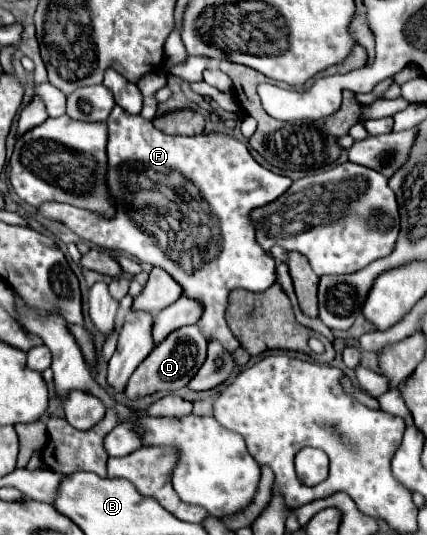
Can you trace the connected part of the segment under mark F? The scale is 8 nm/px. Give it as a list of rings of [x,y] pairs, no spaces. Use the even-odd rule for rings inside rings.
[[[113,107],[107,125],[109,125],[107,185],[117,205],[115,219],[103,219],[95,213],[63,203],[41,205],[39,213],[47,219],[65,223],[73,233],[77,233],[85,241],[105,249],[121,249],[143,263],[151,263],[153,267],[165,269],[181,285],[183,297],[195,299],[203,305],[203,315],[197,321],[197,327],[201,329],[203,337],[207,341],[217,339],[225,347],[225,351],[233,353],[239,347],[239,343],[225,321],[229,293],[233,289],[265,291],[269,285],[275,283],[275,261],[255,241],[255,229],[249,221],[249,211],[275,201],[281,193],[289,189],[293,181],[289,177],[271,173],[269,169],[261,167],[241,141],[225,133],[213,131],[195,137],[165,135],[159,129],[155,129],[151,121],[145,121],[141,115],[133,117],[125,113],[121,107]],[[159,225],[175,225],[175,231],[171,229],[167,231],[169,237],[167,247],[161,245],[159,237],[163,237],[163,233]],[[207,255],[215,257],[207,261]]]

